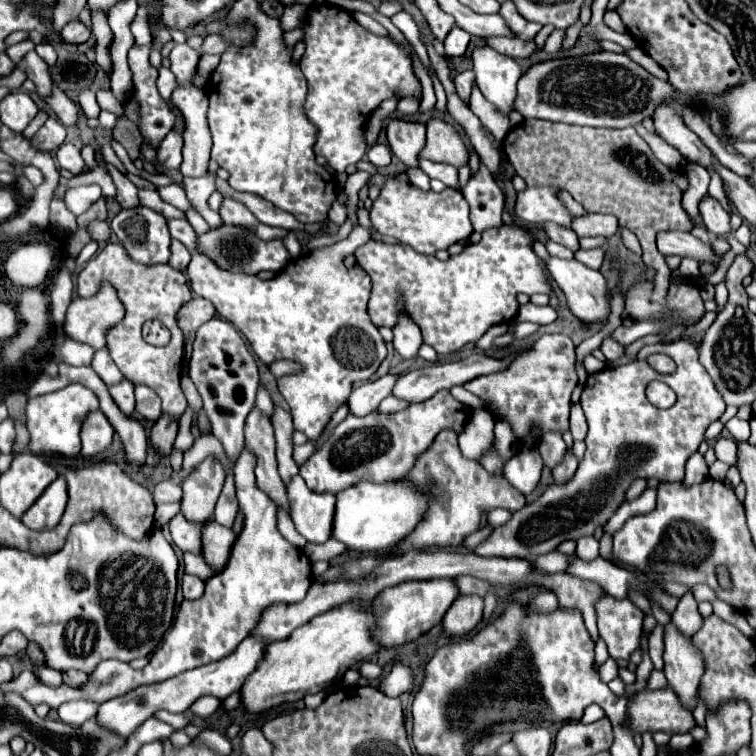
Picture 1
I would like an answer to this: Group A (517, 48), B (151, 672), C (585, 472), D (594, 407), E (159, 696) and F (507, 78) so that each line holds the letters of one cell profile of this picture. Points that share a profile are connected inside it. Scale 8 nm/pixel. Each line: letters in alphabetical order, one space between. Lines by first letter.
A
B
C D
E
F

